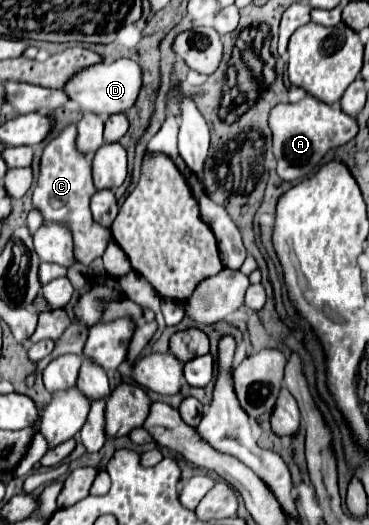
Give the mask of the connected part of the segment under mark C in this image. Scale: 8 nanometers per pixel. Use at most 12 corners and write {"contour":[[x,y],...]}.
{"contour":[[76,126],[44,148],[32,208],[72,230],[74,257],[89,266],[110,230],[88,204],[90,160]]}

